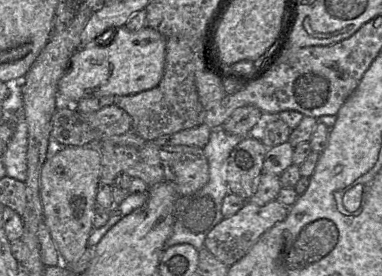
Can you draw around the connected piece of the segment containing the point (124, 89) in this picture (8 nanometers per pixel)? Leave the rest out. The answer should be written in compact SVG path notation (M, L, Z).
M125 26L109 28L95 38L95 42L82 49L77 49L70 64L58 82L60 98L79 102L83 98L102 95L134 95L156 87L163 76L167 39L157 30L145 26L139 31L129 31Z

